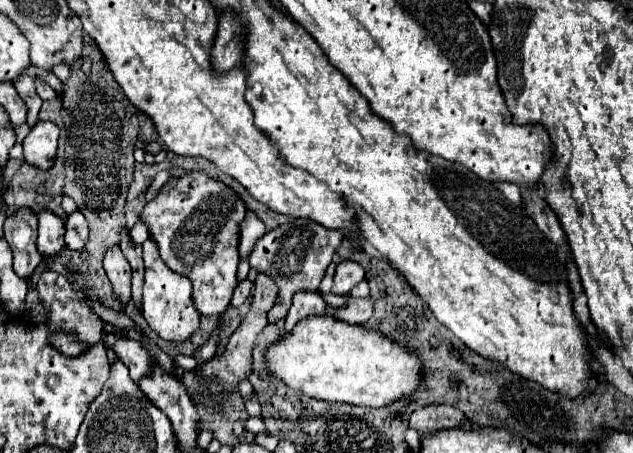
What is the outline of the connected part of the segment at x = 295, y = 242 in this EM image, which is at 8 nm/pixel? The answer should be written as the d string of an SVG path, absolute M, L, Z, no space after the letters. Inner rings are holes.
M291 219L289 223L283 223L279 227L267 231L255 243L255 251L251 251L251 257L267 257L269 265L263 273L269 277L277 277L277 287L279 287L277 303L267 313L269 323L277 323L281 317L287 315L291 297L297 291L319 289L325 269L331 263L335 249L341 245L343 239L345 239L345 235L339 229L325 229L323 225L317 225L317 221L309 221L309 219Z

